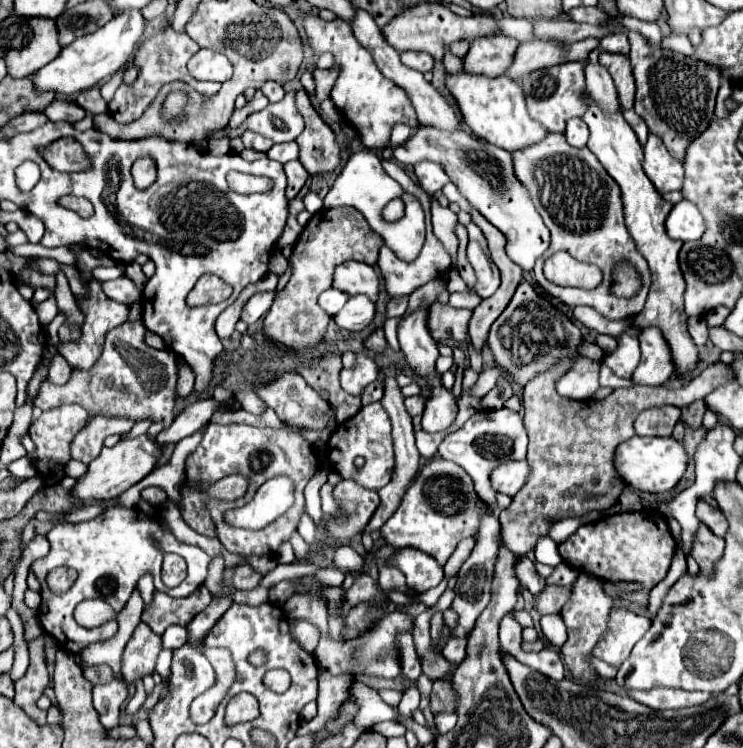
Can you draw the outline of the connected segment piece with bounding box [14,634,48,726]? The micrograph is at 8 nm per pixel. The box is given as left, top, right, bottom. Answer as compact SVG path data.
M44 634L36 640L28 642L30 666L24 678L16 682L16 698L14 702L36 722L42 726L47 724L47 711L36 706L36 700L42 696L48 686L48 670L46 670L46 650L44 650Z

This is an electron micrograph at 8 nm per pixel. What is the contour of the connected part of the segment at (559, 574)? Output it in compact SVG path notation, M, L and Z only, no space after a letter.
M562 562L560 566L554 568L554 574L546 578L546 584L548 584L548 586L554 586L554 584L566 586L566 584L572 584L576 578L578 578L578 572L572 570L572 568L568 568L568 564Z

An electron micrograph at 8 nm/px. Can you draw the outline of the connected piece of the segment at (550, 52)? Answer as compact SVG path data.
M584 38L580 42L574 42L572 46L566 46L566 48L558 48L548 42L540 42L540 40L526 42L526 44L518 46L512 66L504 72L504 76L520 82L522 78L530 76L536 70L544 70L544 68L556 66L556 64L566 64L572 60L584 62L588 58L590 50L594 50L596 46L598 46L596 38Z

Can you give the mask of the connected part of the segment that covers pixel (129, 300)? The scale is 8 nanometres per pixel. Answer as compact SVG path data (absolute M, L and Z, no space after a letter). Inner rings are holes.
M120 276L116 280L108 280L108 282L102 282L102 290L108 298L114 298L122 304L134 304L142 298L142 290L126 276Z

